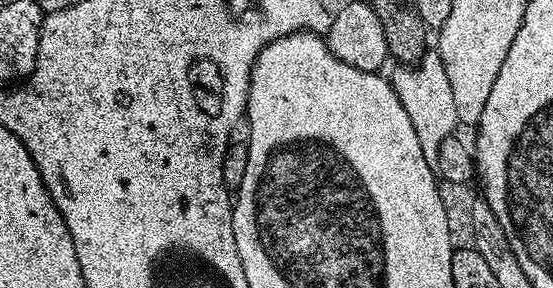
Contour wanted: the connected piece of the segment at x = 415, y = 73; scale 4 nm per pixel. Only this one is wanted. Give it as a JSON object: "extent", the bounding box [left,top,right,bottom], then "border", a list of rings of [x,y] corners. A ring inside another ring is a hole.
{"extent":[390,51,458,164],"border":[[[425,51],[423,58],[411,66],[396,66],[390,73],[392,89],[398,94],[398,102],[402,102],[406,114],[410,114],[410,123],[414,126],[414,134],[418,134],[418,142],[422,146],[422,155],[426,162],[438,164],[439,144],[458,128],[458,110],[454,110],[454,94],[450,91],[450,82],[446,79],[446,66],[442,66],[439,51]]]}

